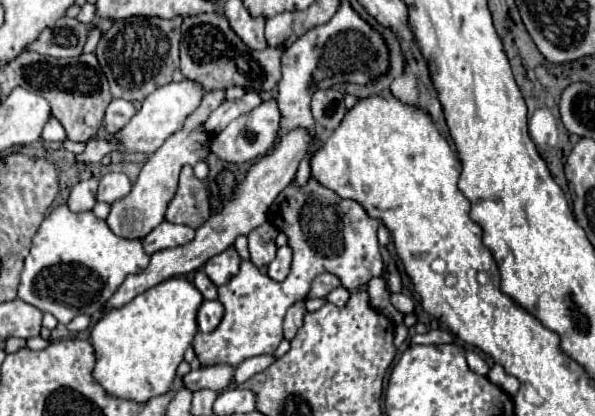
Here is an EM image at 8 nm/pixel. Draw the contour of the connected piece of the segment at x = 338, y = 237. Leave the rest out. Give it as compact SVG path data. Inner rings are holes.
M309 178L305 186L291 182L277 198L269 222L285 232L289 248L293 250L291 272L283 282L273 282L256 266L241 264L237 276L219 288L219 302L225 306L221 324L209 332L197 332L193 340L195 356L201 366L229 364L237 368L245 358L259 354L273 354L283 340L283 316L289 306L307 298L311 280L323 272L339 276L343 288L359 290L375 276L383 274L383 258L377 244L379 222L369 218L365 210L347 198L339 198L333 190Z

